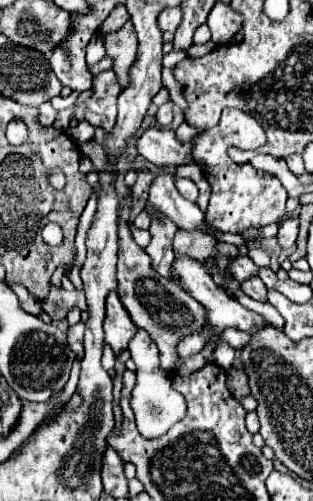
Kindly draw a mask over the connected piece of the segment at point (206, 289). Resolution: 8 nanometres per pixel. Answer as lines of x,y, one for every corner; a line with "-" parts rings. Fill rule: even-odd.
178,259
174,261
174,269
180,273
180,285
184,287
184,291
188,291
196,301
200,301
206,309
208,309
208,325
212,327
212,341
208,343
212,349
216,349
216,341
220,339
220,335
228,329
228,327
234,327
234,329
240,329
240,331
248,331
250,333
250,327
252,327
252,317
254,313
248,311
246,307
242,307
234,297
230,297
222,287
216,287
216,283
212,281
212,277
202,269
200,263
194,263
192,259

